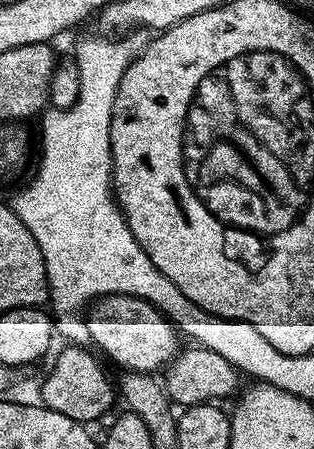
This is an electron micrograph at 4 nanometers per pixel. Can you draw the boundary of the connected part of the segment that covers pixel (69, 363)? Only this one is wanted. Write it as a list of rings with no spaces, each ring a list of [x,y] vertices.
[[[68,346],[57,356],[42,384],[40,396],[43,407],[65,414],[73,421],[92,424],[111,408],[114,396],[116,400],[116,388],[94,355],[80,346]]]

